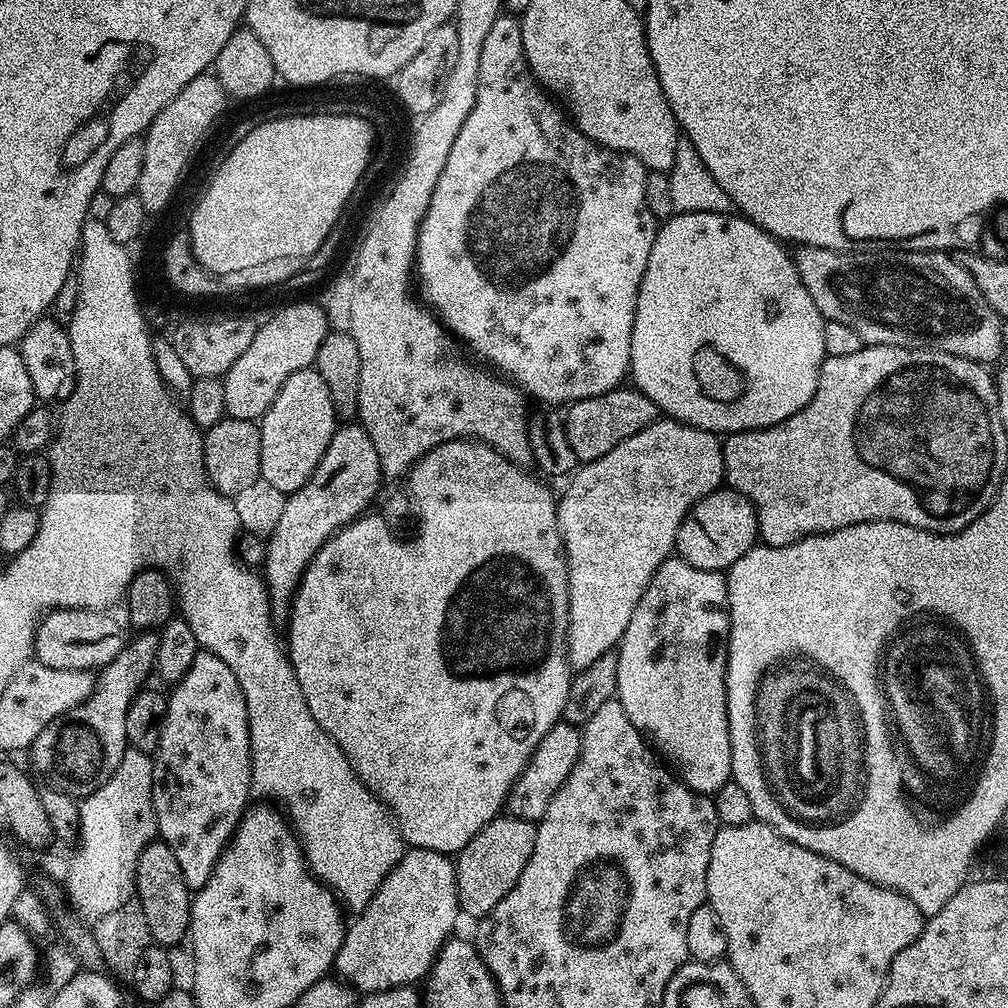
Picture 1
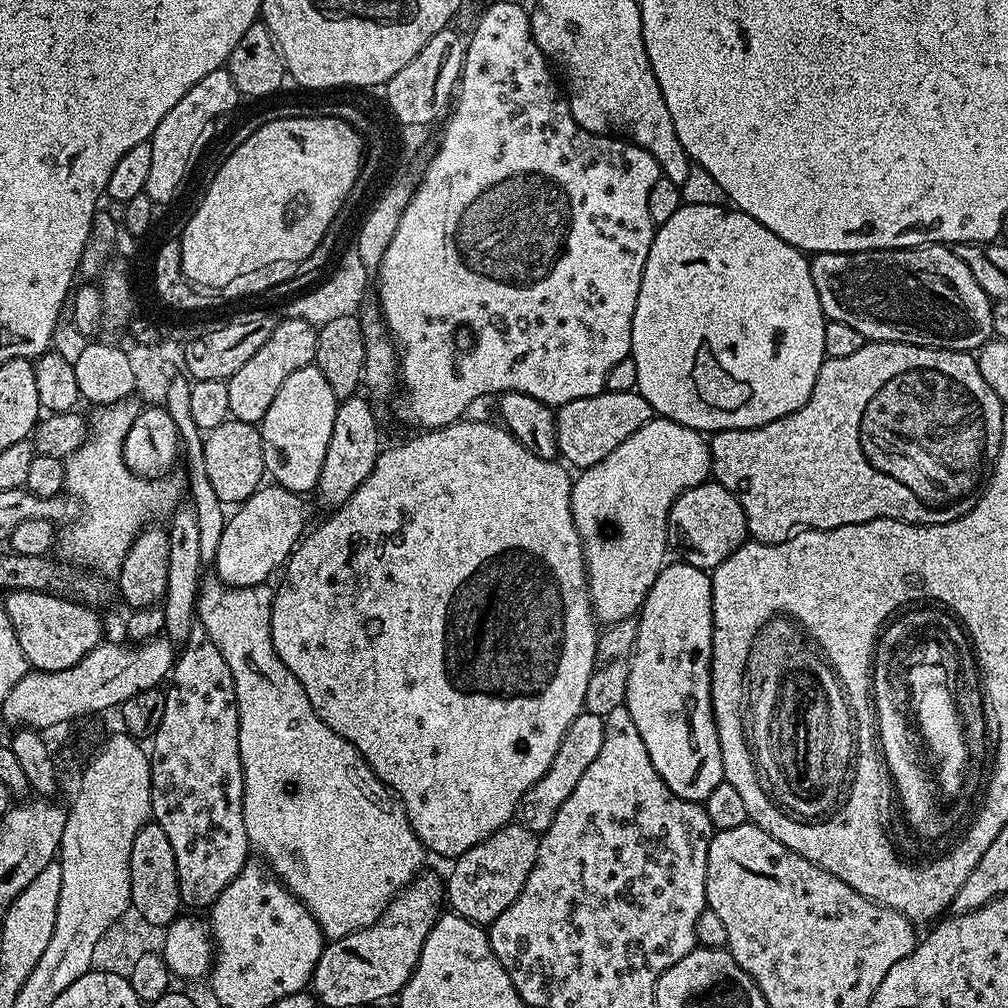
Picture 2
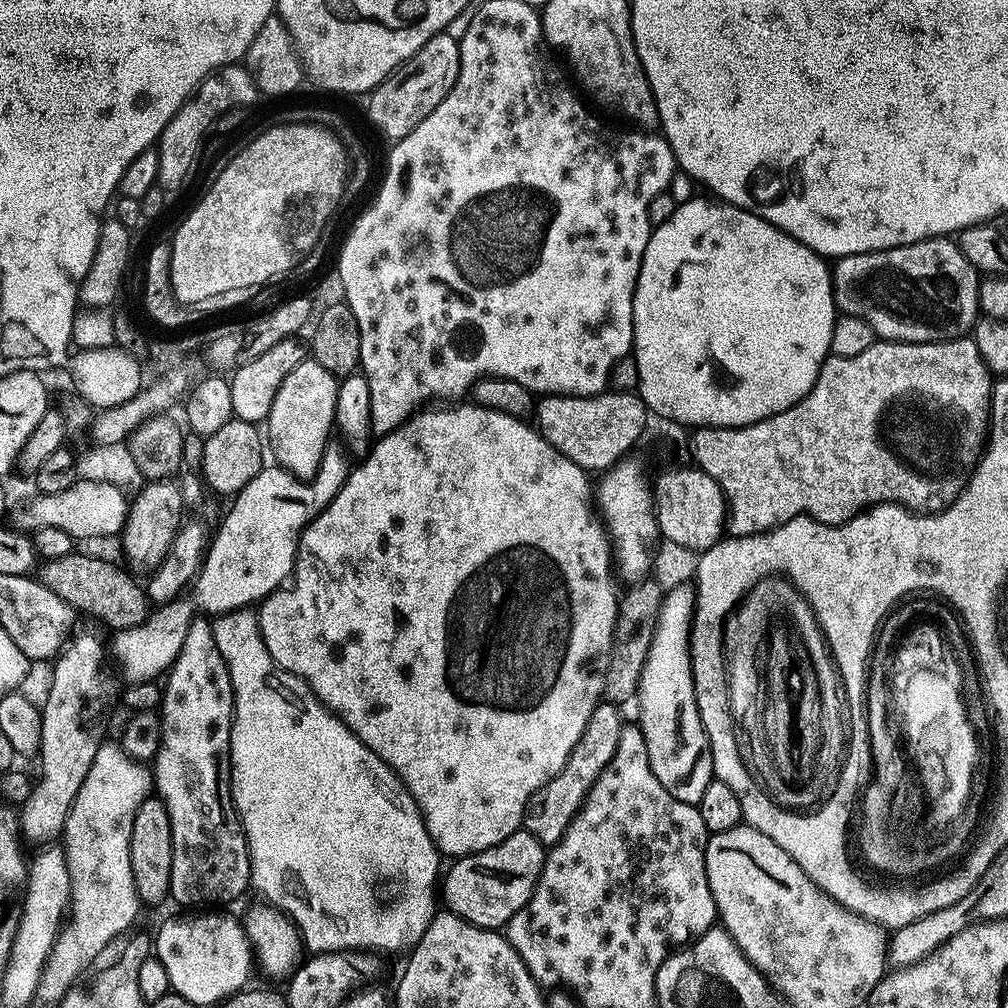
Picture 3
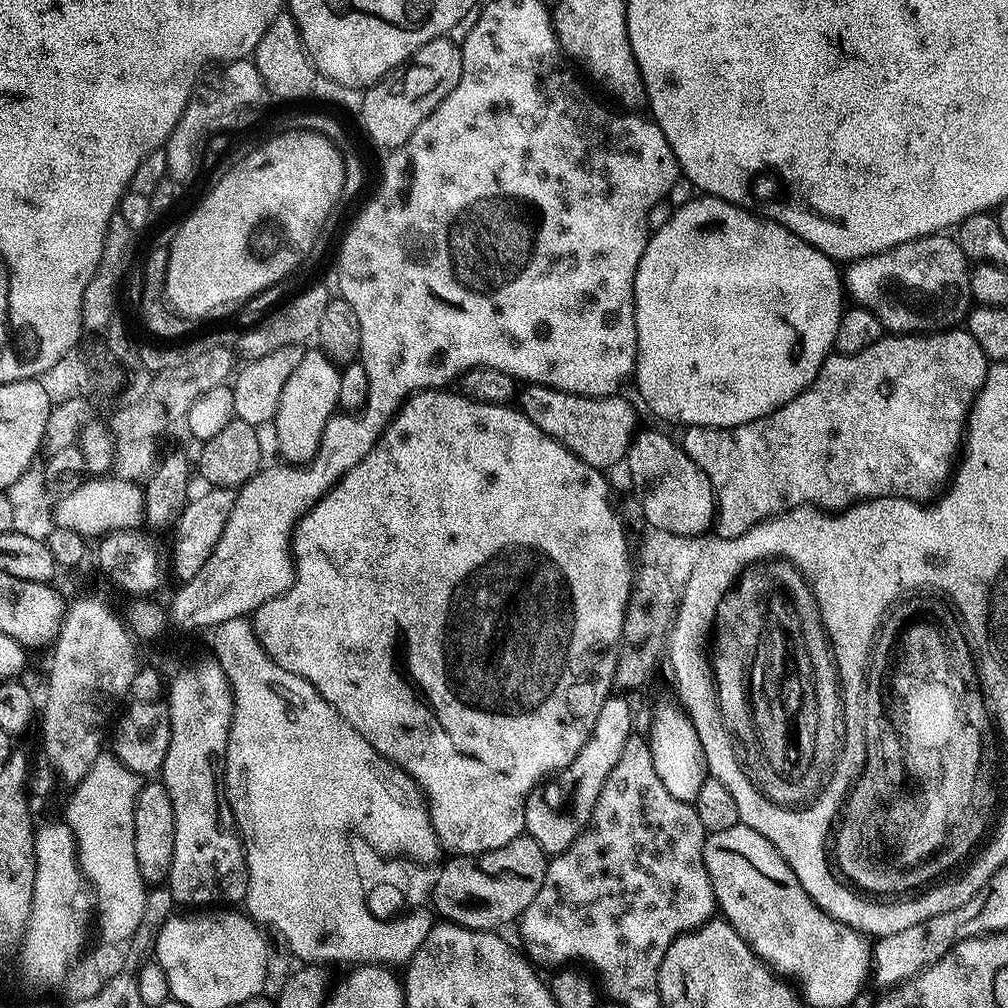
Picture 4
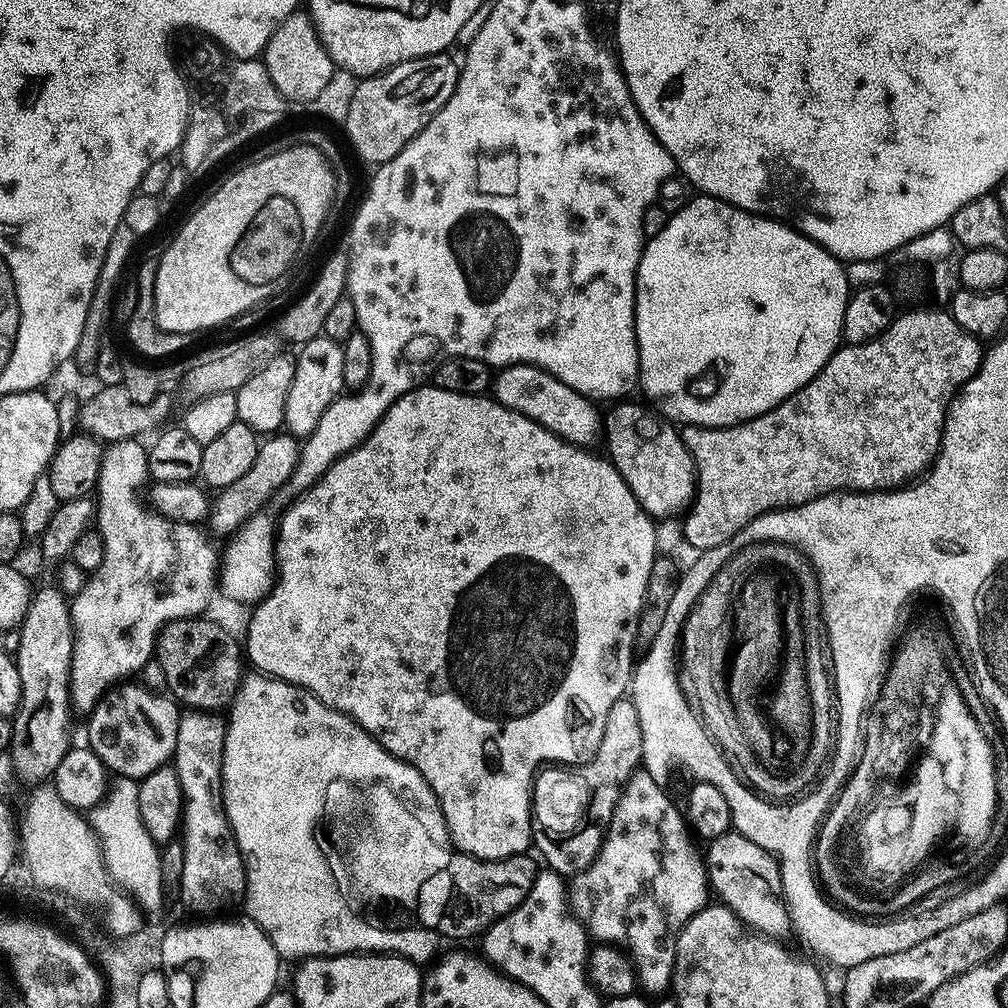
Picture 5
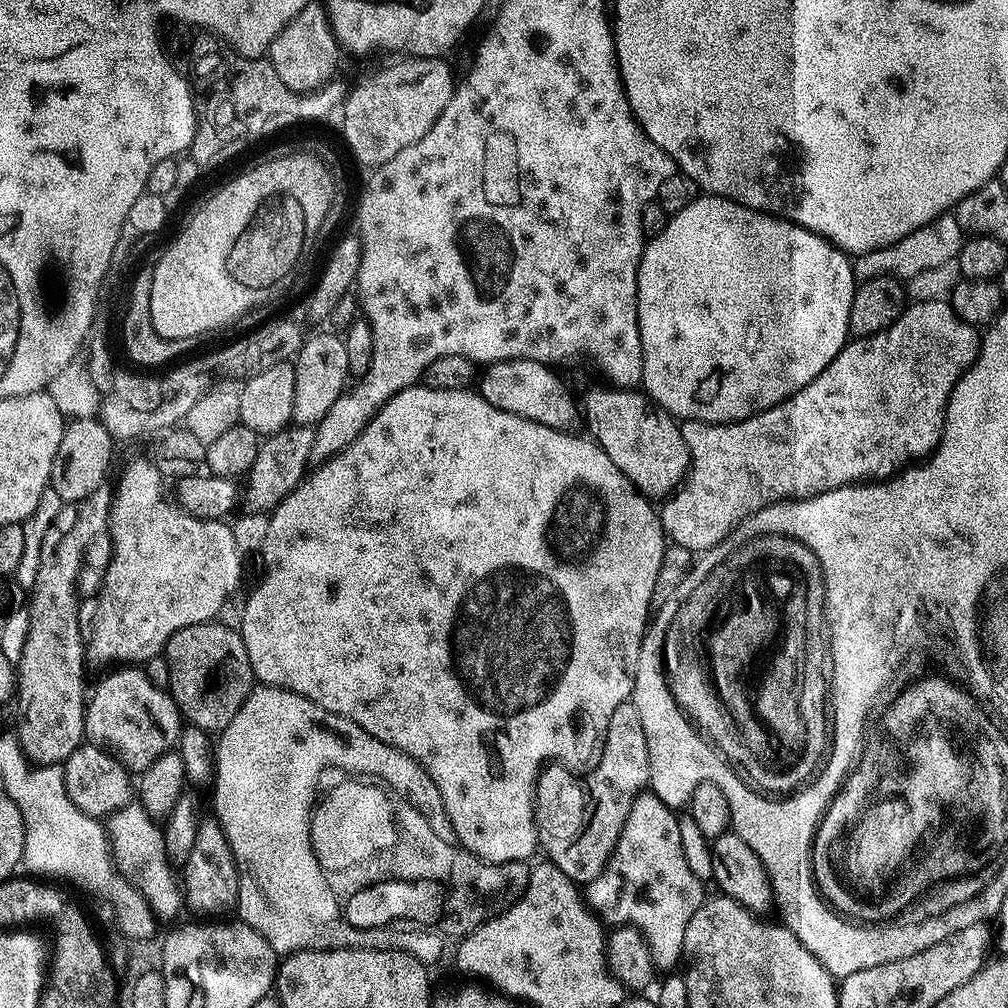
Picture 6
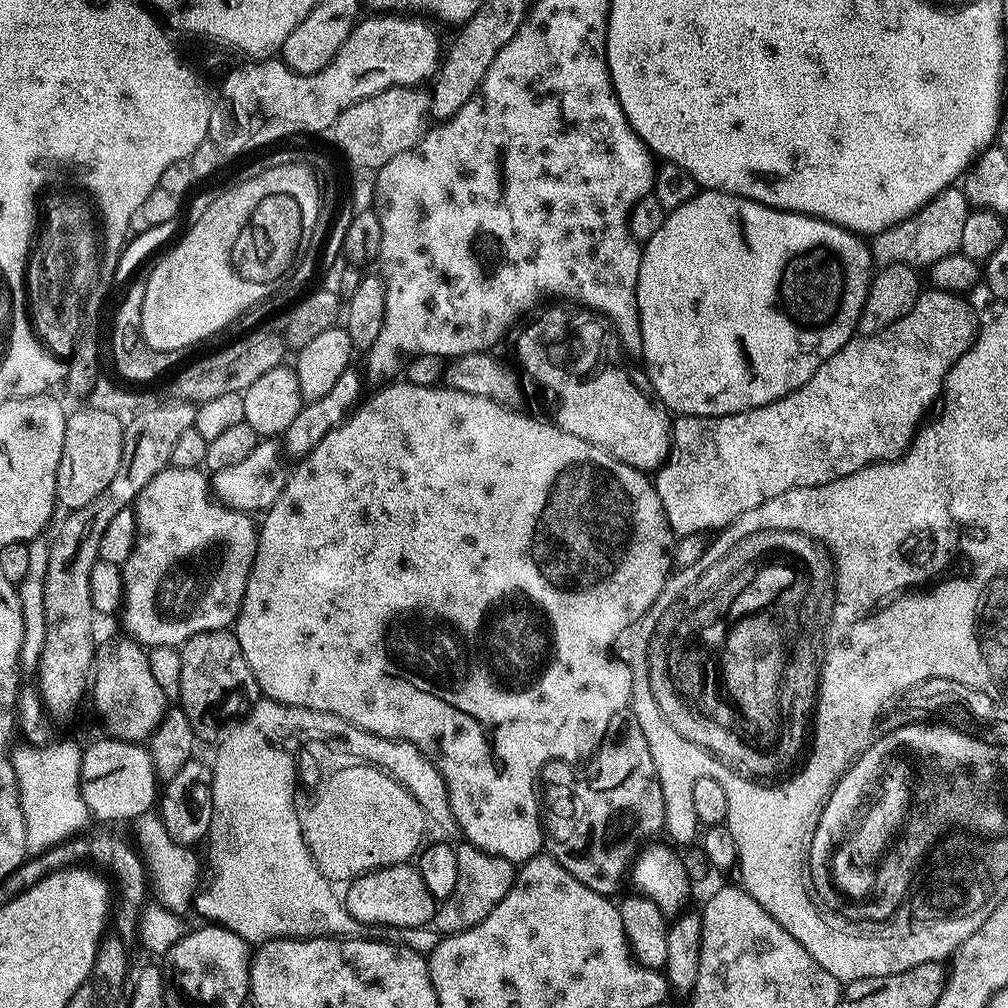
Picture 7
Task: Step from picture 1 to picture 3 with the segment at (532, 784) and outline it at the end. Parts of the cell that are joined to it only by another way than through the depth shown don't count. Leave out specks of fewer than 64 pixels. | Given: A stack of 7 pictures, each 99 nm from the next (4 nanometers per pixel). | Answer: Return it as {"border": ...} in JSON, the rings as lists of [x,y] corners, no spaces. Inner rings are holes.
{"border":[[[611,702],[597,704],[586,730],[582,730],[582,738],[578,738],[570,758],[566,758],[566,766],[562,766],[562,770],[558,770],[558,774],[550,778],[550,782],[542,785],[528,799],[522,828],[534,838],[538,838],[540,844],[551,846],[560,841],[573,817],[584,804],[582,794],[587,794],[592,789],[590,782],[596,781],[594,774],[598,774],[598,770],[603,770],[610,758],[614,758],[622,727],[620,712],[621,709]]]}

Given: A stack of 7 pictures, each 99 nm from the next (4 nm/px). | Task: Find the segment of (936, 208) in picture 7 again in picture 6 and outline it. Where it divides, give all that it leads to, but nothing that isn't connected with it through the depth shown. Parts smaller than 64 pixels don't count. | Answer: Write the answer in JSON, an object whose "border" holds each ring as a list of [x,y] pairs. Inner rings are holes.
{"border":[[[947,212],[935,217],[927,224],[912,231],[910,234],[903,236],[898,242],[888,244],[886,247],[879,248],[876,251],[863,252],[853,259],[853,268],[857,281],[864,281],[870,277],[883,275],[893,275],[899,279],[907,280],[918,276],[924,272],[942,267],[950,260],[955,261],[959,257],[960,248],[964,241],[963,228],[958,226],[958,222],[953,213]]]}

